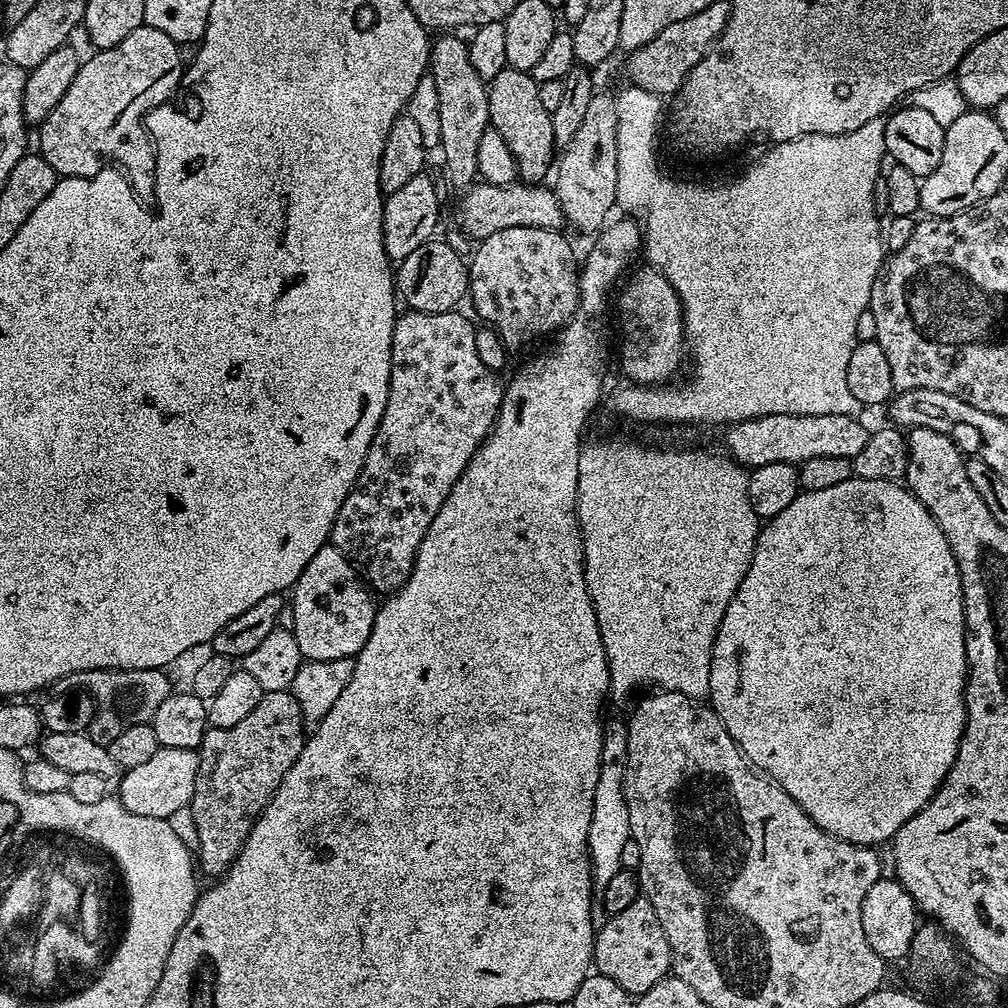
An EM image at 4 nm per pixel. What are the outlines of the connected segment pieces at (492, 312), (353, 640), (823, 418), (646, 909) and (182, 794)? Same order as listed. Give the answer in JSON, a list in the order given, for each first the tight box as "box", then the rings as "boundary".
[{"box":[468,226,580,350],"boundary":[[[514,226],[514,230],[498,230],[490,238],[475,245],[476,253],[468,264],[468,290],[470,301],[476,307],[485,325],[491,326],[500,335],[501,342],[515,350],[539,336],[551,337],[560,331],[578,311],[580,302],[580,268],[578,256],[572,253],[563,231],[551,228],[527,228]]]},{"box":[290,543,377,662],"boundary":[[[332,543],[320,548],[318,554],[306,562],[306,570],[302,570],[290,589],[294,610],[291,631],[303,659],[330,662],[338,658],[355,658],[362,646],[366,646],[366,638],[370,638],[374,626],[377,605],[372,604],[372,599],[373,593],[366,587],[359,571]]]},{"box":[724,414,870,470],"boundary":[[[770,414],[769,416],[759,416],[753,420],[737,420],[728,430],[729,432],[724,436],[724,444],[728,447],[727,455],[748,470],[758,466],[770,466],[770,462],[786,462],[799,466],[810,458],[826,457],[851,460],[853,456],[862,451],[862,446],[866,446],[870,435],[870,428],[867,428],[860,418],[846,414],[814,414],[813,416]]]},{"box":[592,894,672,998],"boundary":[[[643,894],[634,902],[630,902],[626,910],[618,910],[618,914],[608,916],[604,923],[599,925],[596,941],[592,943],[592,963],[599,975],[614,978],[614,982],[618,982],[618,986],[622,986],[622,990],[626,990],[633,998],[639,998],[643,992],[650,990],[650,986],[669,975],[672,966],[670,942],[666,942],[666,930],[662,930],[662,922],[658,922],[654,906],[650,906]]]},{"box":[119,747,200,820],"boundary":[[[161,747],[147,762],[127,769],[119,777],[120,804],[126,806],[130,814],[166,820],[170,814],[174,814],[174,810],[182,810],[191,805],[194,782],[198,782],[199,765],[200,753],[195,748],[178,750]]]}]

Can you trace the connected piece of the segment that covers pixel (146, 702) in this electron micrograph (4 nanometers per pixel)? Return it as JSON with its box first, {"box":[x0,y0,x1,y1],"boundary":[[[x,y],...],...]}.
{"box":[75,668,174,742],"boundary":[[[99,668],[93,672],[77,672],[75,683],[81,684],[83,691],[90,697],[94,711],[90,732],[93,737],[107,742],[118,738],[124,728],[147,724],[154,718],[158,706],[166,702],[174,689],[164,670],[122,670],[121,668]]]}

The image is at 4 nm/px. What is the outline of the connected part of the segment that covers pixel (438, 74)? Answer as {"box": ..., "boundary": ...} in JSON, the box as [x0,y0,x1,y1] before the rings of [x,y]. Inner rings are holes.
{"box":[430,36,490,190],"boundary":[[[440,36],[430,44],[430,75],[438,98],[439,151],[444,151],[444,176],[464,190],[477,179],[478,141],[490,127],[486,82],[470,66],[467,43],[456,36]]]}

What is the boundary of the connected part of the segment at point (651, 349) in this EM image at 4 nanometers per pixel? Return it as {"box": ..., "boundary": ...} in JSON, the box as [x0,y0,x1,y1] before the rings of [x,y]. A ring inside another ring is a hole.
{"box":[614,267,686,384],"boundary":[[[643,267],[633,271],[614,296],[614,312],[616,308],[620,319],[620,368],[631,383],[662,384],[671,381],[680,363],[686,360],[684,308],[663,272]]]}

